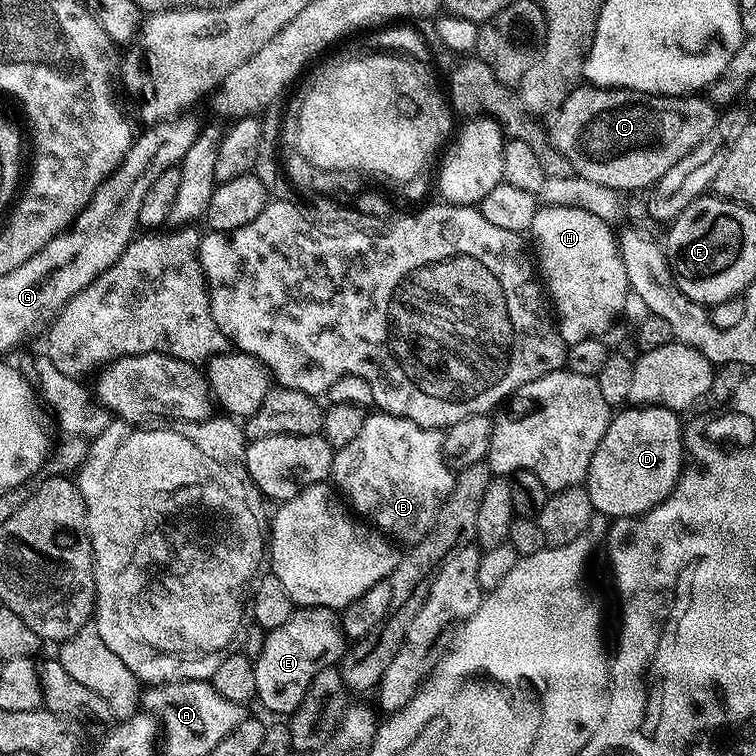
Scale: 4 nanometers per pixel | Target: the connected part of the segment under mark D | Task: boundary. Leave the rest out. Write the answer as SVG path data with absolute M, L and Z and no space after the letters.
M656 404L628 406L613 415L594 458L590 458L586 481L590 502L599 515L643 516L670 495L686 463L685 425L680 420L677 413Z

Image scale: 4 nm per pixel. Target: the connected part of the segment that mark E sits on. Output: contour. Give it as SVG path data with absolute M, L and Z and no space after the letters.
M297 607L292 617L282 626L267 629L262 646L262 654L254 662L254 682L256 683L256 700L268 712L277 712L278 715L287 717L296 711L296 707L306 698L306 690L310 682L323 668L331 668L341 663L346 652L346 637L344 628L340 625L340 616L331 608L301 608Z

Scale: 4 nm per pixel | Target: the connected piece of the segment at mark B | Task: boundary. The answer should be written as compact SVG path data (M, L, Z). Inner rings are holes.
M365 415L362 430L358 430L358 438L354 438L350 446L335 449L330 480L335 491L347 501L357 517L371 522L393 541L411 546L426 538L426 534L434 526L441 506L447 502L448 495L454 490L457 473L446 459L445 433L441 429L423 428L401 416L375 415Z

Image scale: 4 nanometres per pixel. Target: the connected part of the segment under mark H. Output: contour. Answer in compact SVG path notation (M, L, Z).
M540 206L534 214L530 229L534 260L567 345L582 342L582 338L603 337L604 331L616 319L620 320L624 311L630 289L626 266L622 266L618 236L615 231L612 233L611 226L609 221L590 210L570 206Z

